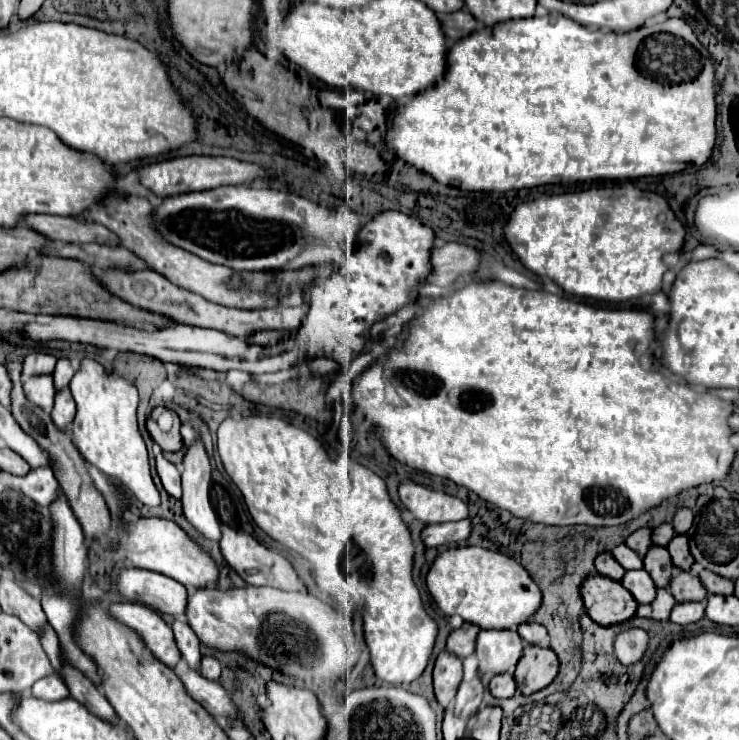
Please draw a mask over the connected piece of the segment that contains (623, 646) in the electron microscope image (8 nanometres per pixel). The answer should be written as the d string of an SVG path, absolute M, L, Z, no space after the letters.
M627 629L615 639L615 655L623 665L639 663L649 645L649 635L643 629Z

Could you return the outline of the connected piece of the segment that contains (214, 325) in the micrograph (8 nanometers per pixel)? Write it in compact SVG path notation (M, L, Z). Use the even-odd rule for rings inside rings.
M93 269L97 275L101 275L99 279L105 279L105 287L125 299L127 303L153 311L153 313L161 313L167 315L169 319L177 321L177 323L187 323L187 325L195 325L195 327L209 327L209 329L217 329L223 333L229 333L233 337L239 339L247 339L249 335L253 335L253 331L297 331L301 327L301 321L305 317L305 313L309 311L309 303L301 303L301 305L273 305L273 307L261 307L261 309L233 309L233 307L223 307L217 303L207 301L205 297L181 289L177 285L173 285L171 281L167 281L163 275L155 273L155 271L137 271L137 273L123 273L119 269L107 269L107 271L97 271Z

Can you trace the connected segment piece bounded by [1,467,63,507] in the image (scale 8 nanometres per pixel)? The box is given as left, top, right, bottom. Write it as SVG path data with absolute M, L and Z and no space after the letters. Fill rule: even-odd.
M49 467L31 469L23 477L1 473L1 479L7 489L19 489L23 495L31 497L35 503L39 503L43 507L49 507L49 503L53 503L53 499L57 499L57 495L63 495L59 481Z

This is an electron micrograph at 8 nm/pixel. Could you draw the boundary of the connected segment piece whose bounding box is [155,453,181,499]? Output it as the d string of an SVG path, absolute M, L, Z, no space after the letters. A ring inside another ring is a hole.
M157 453L155 455L155 461L157 461L157 473L161 477L161 483L163 483L163 489L175 497L175 499L181 499L181 477L179 477L179 471L177 467L167 461L163 457L163 453Z

